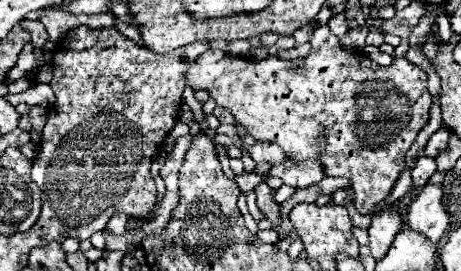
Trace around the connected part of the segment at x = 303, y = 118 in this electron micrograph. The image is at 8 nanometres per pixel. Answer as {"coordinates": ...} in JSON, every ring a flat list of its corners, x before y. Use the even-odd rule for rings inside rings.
{"coordinates":[[326,26,314,30,310,44,312,50,302,68,296,68,292,62,278,56,268,56,266,60,256,62,222,50,206,50,186,70,186,86,192,90,206,90,218,106,234,114,236,124,244,126,254,140,280,144,290,160,318,160,326,176,350,178,354,206,358,212,370,214,370,210,390,194,394,182,404,170,408,148,430,118,432,96,426,84,428,76,406,58,394,58,394,62,384,68,374,64,364,52,348,52,340,46,338,36],[320,136,324,136,322,150,318,146]]}

